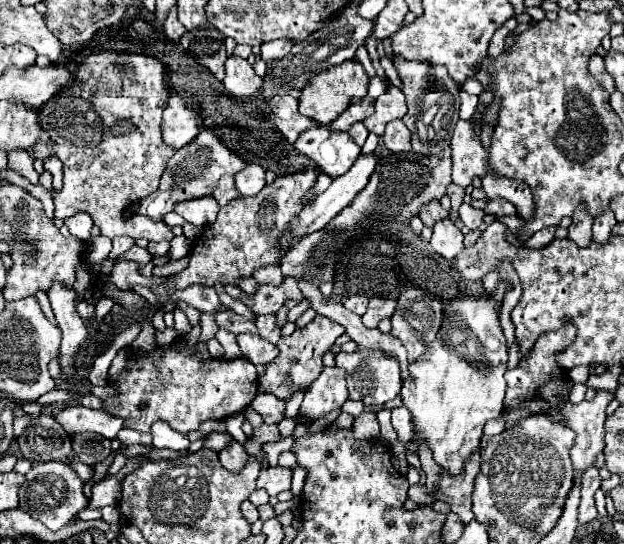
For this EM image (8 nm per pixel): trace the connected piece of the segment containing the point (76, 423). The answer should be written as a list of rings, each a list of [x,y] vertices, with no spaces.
[[[68,406],[54,416],[54,420],[72,436],[82,432],[96,432],[108,440],[114,440],[122,430],[120,418],[106,410],[90,410],[84,406]]]

